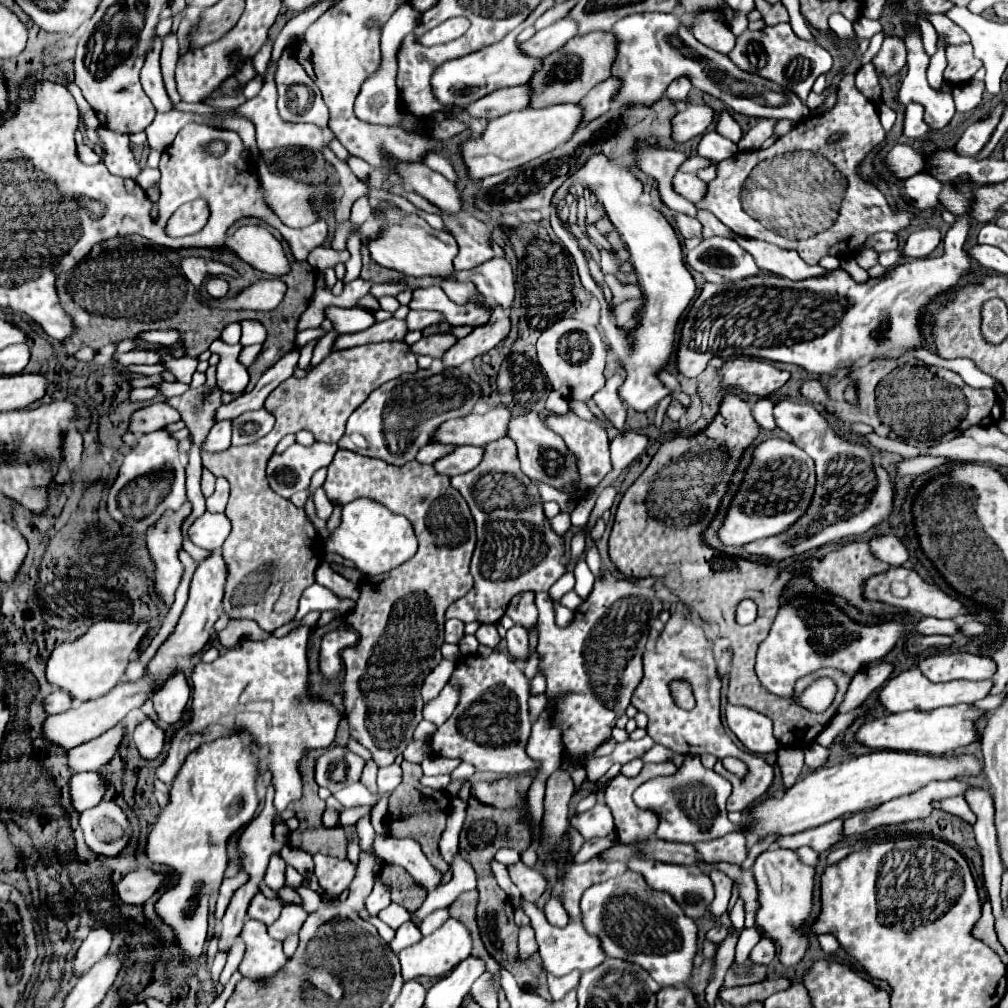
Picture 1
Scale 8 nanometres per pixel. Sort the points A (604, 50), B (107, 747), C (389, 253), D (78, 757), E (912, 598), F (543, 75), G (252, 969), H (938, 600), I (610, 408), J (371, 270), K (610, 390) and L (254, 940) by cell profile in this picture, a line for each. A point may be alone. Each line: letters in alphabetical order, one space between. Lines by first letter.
A F
B D
C
E H
G L
I K
J

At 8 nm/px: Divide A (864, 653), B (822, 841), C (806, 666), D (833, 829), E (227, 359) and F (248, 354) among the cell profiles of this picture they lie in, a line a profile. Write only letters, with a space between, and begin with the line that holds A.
A C
B D
E
F

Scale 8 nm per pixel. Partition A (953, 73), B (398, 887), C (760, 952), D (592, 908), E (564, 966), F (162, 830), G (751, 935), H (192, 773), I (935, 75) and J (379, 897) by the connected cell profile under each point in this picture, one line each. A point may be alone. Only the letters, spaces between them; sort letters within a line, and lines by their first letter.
A
B
C
D
E
F H
G
I
J

